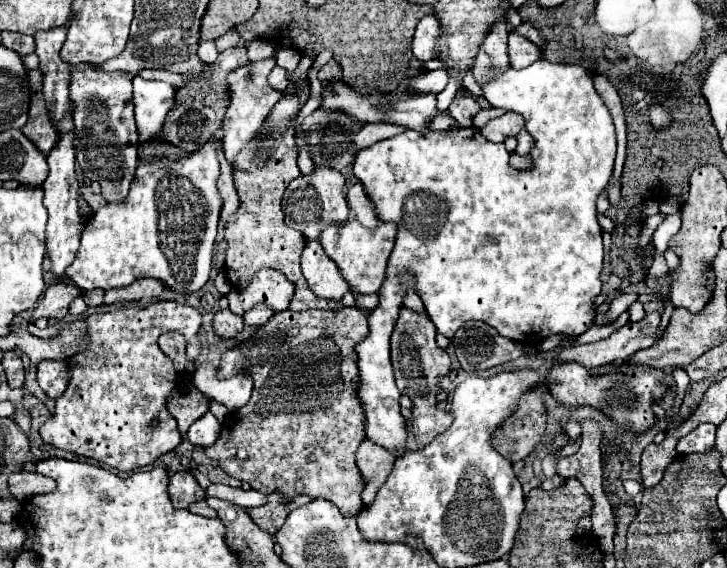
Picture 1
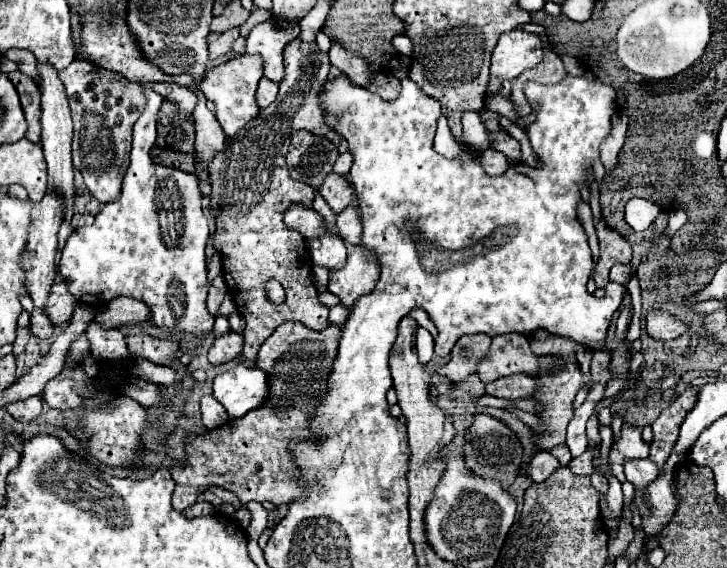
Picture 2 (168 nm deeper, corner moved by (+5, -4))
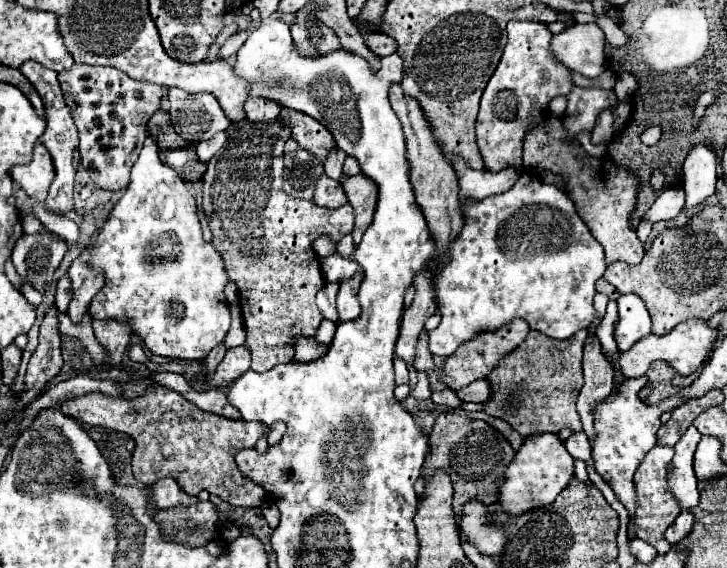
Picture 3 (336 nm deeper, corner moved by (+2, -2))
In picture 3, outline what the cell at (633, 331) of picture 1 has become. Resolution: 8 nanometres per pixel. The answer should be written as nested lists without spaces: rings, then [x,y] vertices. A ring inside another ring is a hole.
[[[512,320],[508,326],[502,326],[500,330],[484,332],[478,338],[464,342],[452,356],[446,358],[446,366],[440,374],[440,380],[444,380],[444,384],[452,390],[460,390],[478,378],[486,378],[496,368],[496,364],[504,356],[508,356],[508,352],[514,352],[526,340],[526,336],[528,336],[528,324],[524,320]]]

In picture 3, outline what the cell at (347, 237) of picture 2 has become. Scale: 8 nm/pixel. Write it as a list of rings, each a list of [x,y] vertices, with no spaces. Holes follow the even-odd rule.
[[[346,234],[346,236],[338,242],[336,252],[338,252],[340,256],[346,256],[346,258],[350,258],[350,256],[354,254],[354,240],[352,240],[352,234]]]

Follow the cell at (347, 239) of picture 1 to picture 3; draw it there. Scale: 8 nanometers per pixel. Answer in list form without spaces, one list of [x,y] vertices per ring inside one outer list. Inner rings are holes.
[[[354,274],[352,278],[340,282],[340,292],[338,292],[338,316],[340,320],[352,320],[360,314],[360,304],[358,304],[358,290],[360,290],[360,282],[362,282],[362,274]]]

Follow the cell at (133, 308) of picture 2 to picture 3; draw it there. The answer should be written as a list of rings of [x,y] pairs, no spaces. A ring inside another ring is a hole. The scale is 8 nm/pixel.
[[[94,320],[94,334],[96,340],[108,350],[110,354],[110,364],[120,366],[124,352],[128,348],[130,336],[134,334],[128,326],[128,322],[118,322],[118,320]]]

